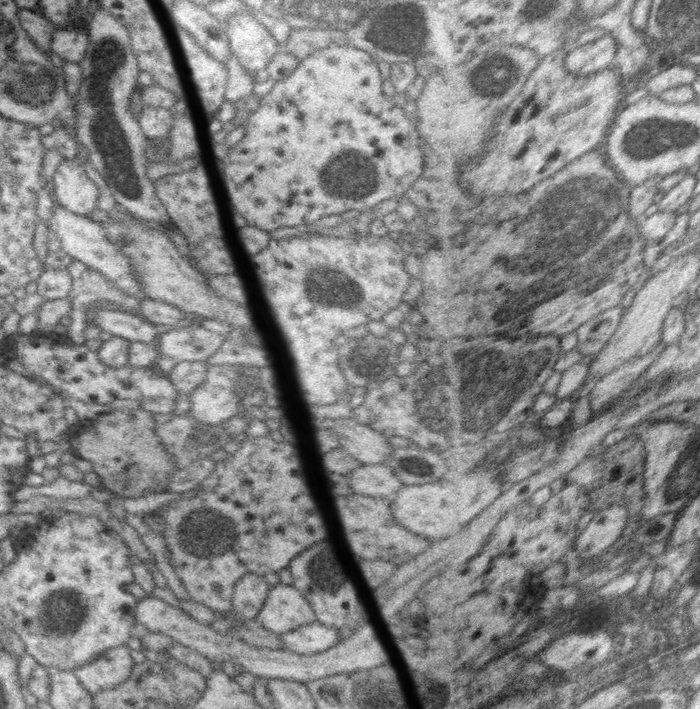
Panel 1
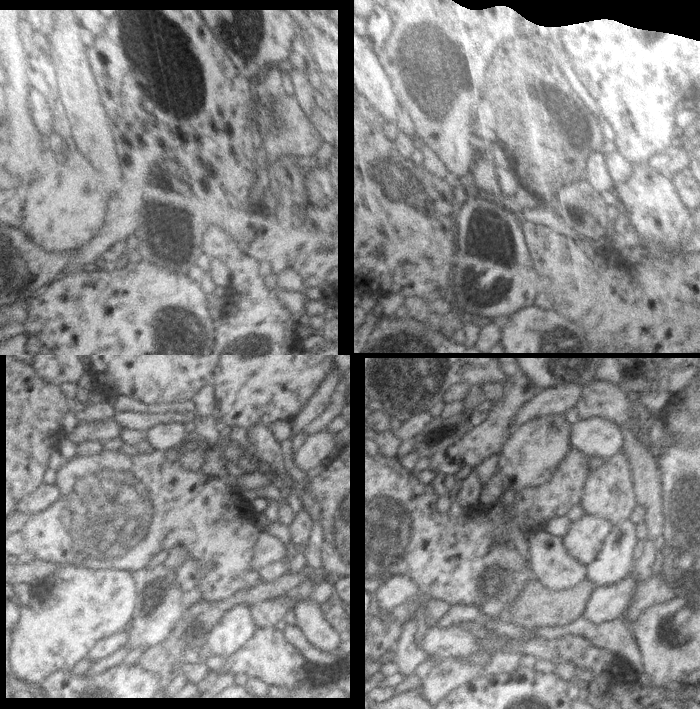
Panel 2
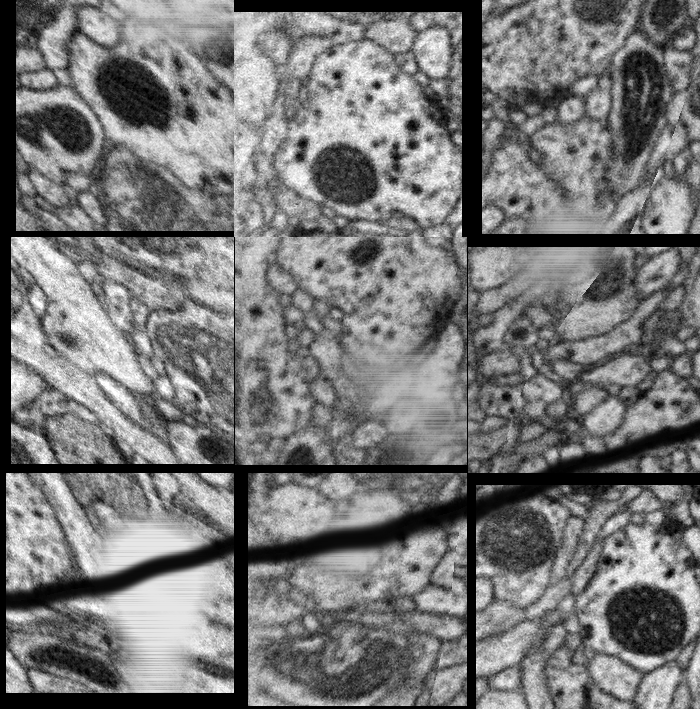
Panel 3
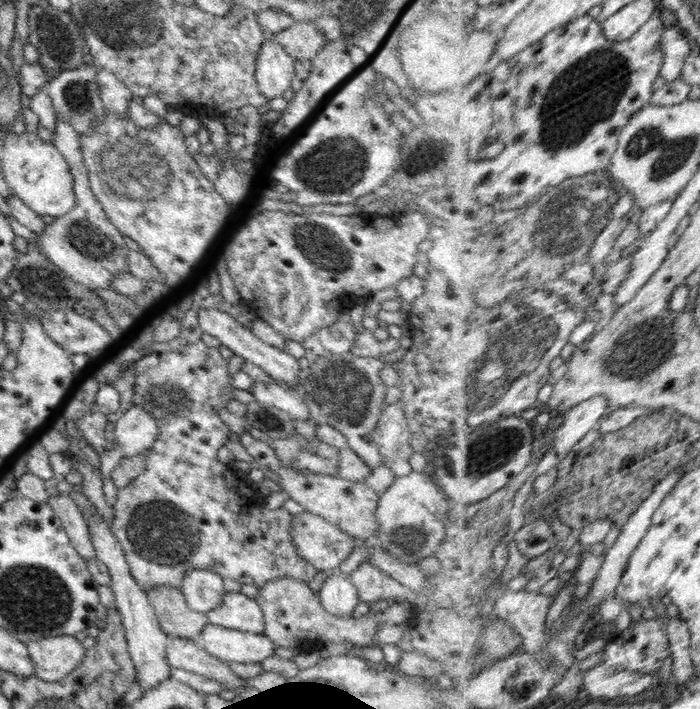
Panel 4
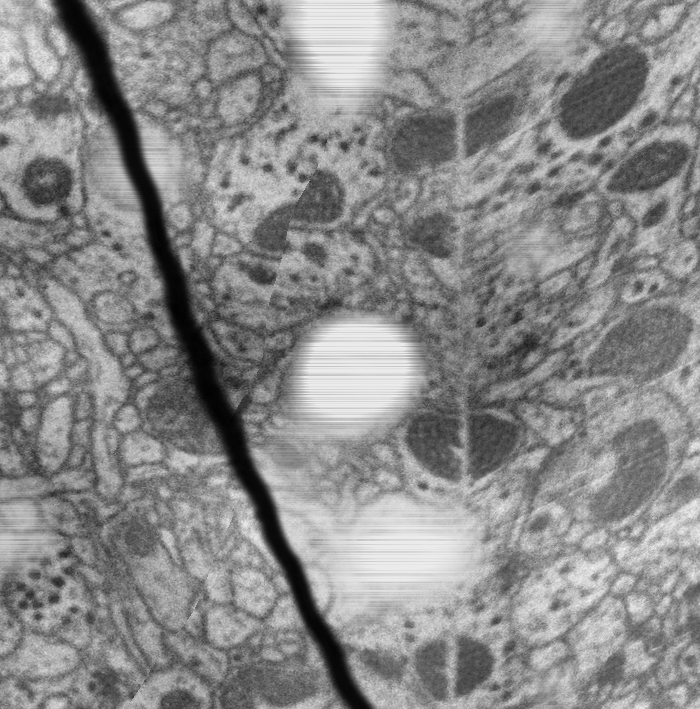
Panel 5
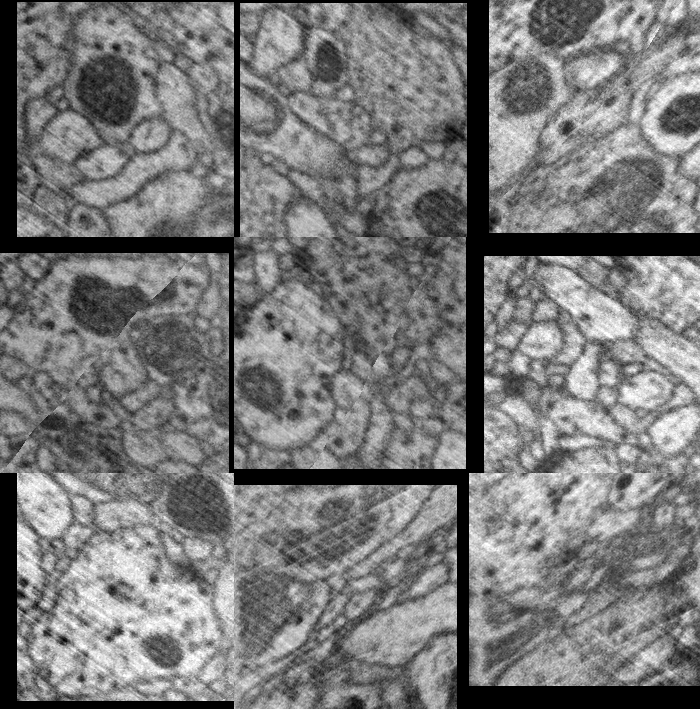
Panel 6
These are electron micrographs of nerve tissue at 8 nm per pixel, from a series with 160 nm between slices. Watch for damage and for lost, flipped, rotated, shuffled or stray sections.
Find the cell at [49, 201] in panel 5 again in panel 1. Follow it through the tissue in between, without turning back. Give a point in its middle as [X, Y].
[75, 189]

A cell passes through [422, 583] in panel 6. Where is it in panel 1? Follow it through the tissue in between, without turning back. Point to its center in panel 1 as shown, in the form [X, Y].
[609, 389]

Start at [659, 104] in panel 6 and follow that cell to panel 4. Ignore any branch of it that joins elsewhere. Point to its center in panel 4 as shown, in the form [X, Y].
[658, 156]

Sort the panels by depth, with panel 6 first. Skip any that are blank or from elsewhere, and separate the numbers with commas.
6, 1, 3, 4, 2, 5

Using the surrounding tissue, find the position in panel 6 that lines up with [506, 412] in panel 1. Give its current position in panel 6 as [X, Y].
[285, 642]

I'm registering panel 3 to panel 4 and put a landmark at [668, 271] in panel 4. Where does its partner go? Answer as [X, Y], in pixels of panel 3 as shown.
[48, 259]

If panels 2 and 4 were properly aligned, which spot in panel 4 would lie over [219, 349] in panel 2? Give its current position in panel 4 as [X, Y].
[317, 220]

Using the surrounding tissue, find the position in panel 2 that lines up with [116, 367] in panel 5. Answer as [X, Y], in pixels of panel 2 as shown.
[297, 591]

